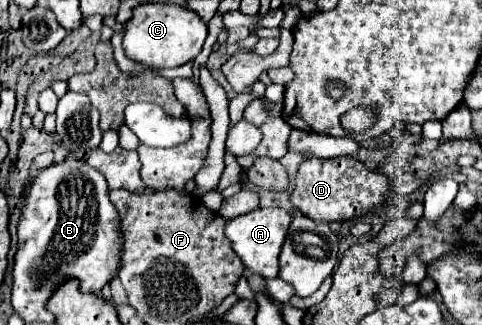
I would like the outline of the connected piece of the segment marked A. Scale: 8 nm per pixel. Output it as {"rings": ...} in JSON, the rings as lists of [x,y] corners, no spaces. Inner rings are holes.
{"rings":[[[277,207],[255,209],[247,215],[227,221],[225,235],[229,237],[233,251],[241,257],[243,265],[247,269],[251,269],[253,273],[269,279],[269,277],[277,277],[277,273],[279,273],[279,253],[281,253],[281,247],[283,247],[283,241],[285,241],[291,221],[293,221],[291,213],[287,213],[283,209],[277,209]]]}

